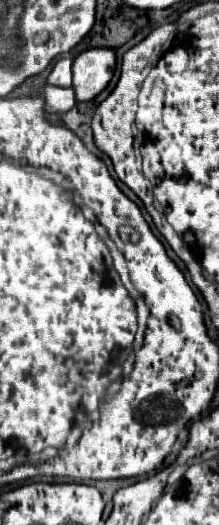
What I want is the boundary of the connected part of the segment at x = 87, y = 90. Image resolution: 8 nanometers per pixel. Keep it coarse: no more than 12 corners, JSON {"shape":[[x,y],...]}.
{"shape":[[112,47],[82,51],[74,59],[78,101],[94,99],[110,83]]}

